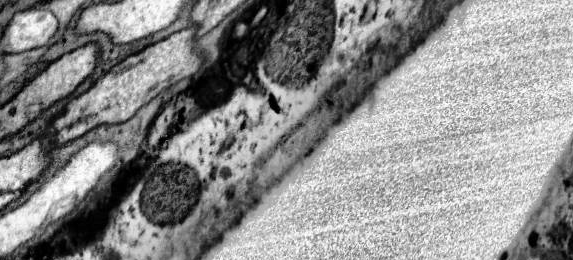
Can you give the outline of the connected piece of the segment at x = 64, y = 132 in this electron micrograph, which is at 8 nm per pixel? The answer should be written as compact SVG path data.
M184 28L172 36L168 36L162 42L146 46L142 52L128 56L120 64L112 66L102 78L98 78L82 96L68 102L64 112L56 116L52 126L46 130L52 134L54 146L64 146L66 142L72 142L86 132L90 132L96 126L102 124L122 124L130 120L142 104L148 104L158 92L166 90L168 86L176 84L182 78L190 78L198 72L198 68L204 64L202 56L194 50L194 34L196 28Z

